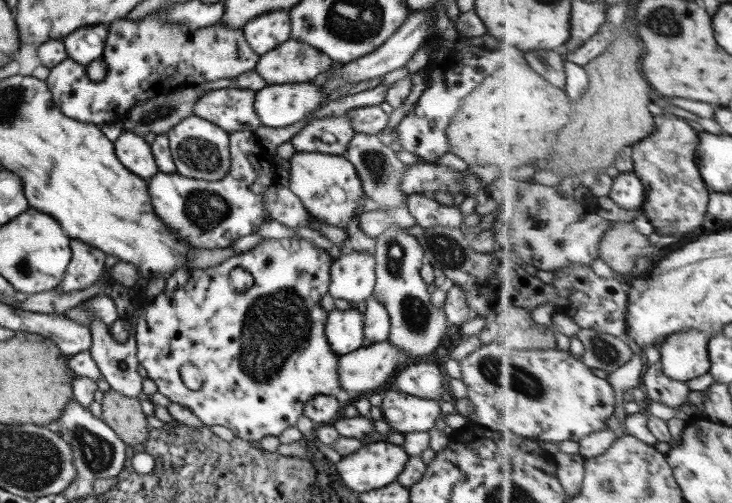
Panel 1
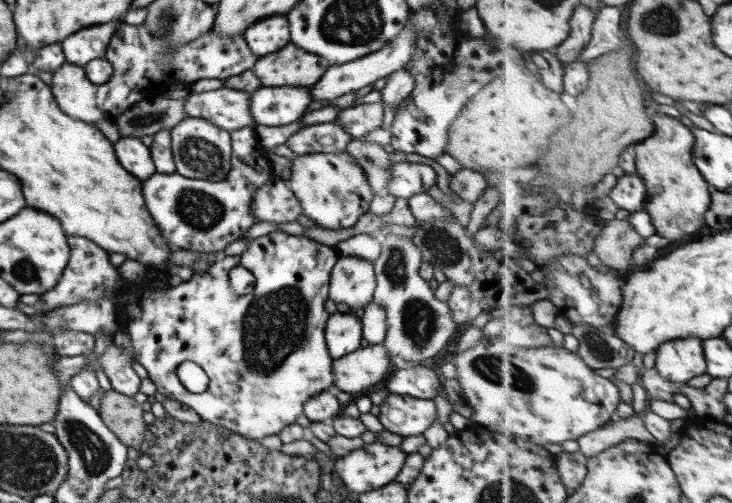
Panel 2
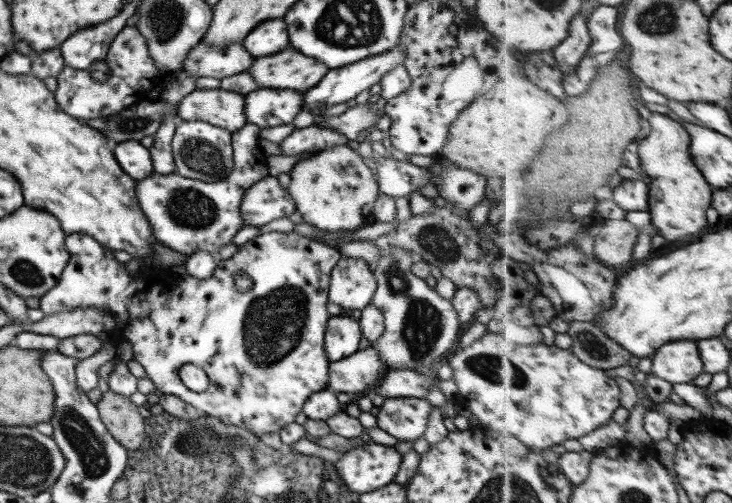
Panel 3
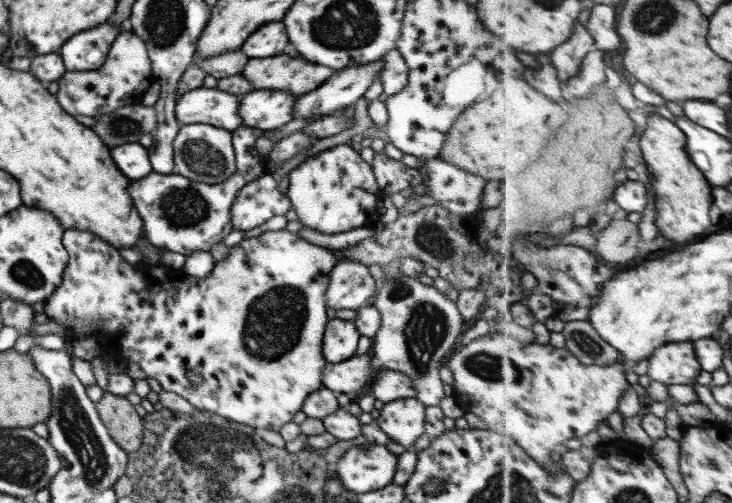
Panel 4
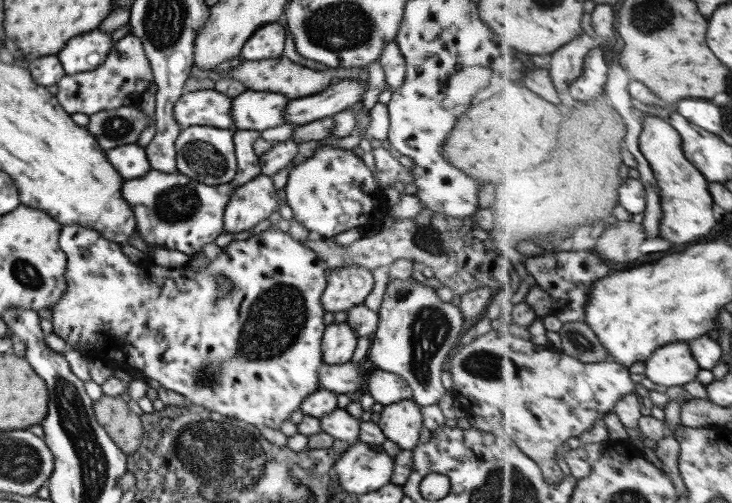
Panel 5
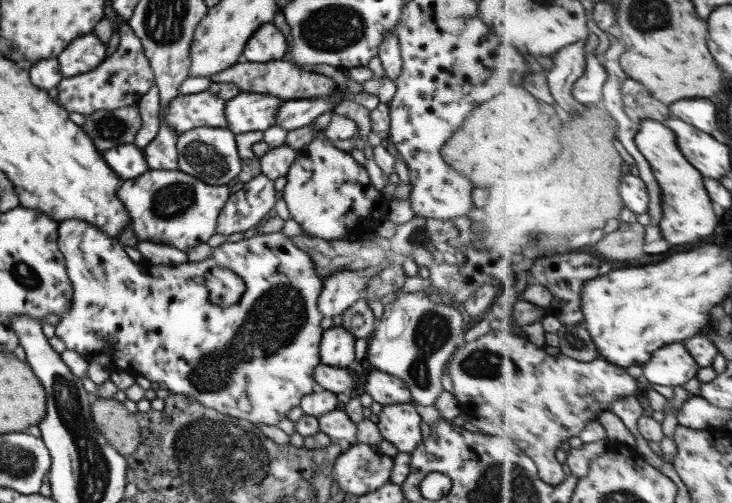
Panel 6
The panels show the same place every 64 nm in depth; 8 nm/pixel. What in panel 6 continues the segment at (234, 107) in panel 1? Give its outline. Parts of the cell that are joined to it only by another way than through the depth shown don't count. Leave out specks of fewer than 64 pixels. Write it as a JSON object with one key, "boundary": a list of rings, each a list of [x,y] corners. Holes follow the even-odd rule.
{"boundary":[[[207,90],[177,95],[163,107],[163,122],[177,135],[197,126],[226,128],[225,100]]]}

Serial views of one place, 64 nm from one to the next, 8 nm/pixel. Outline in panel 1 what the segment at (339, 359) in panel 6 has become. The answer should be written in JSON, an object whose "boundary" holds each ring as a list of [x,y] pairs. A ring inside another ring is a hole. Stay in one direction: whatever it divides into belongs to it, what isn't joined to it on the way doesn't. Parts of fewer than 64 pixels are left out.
{"boundary":[[[355,308],[327,312],[324,334],[333,354],[341,356],[357,350],[363,342],[363,314]]]}

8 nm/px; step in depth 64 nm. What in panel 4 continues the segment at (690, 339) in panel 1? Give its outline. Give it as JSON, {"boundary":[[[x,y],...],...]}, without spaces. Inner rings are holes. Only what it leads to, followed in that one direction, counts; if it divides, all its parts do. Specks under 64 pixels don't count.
{"boundary":[[[674,342],[660,346],[649,358],[646,377],[672,384],[694,384],[704,370],[695,344]]]}

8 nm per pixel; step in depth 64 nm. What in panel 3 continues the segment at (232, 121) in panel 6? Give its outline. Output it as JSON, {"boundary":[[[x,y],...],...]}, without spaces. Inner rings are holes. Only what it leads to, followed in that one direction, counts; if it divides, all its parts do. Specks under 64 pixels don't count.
{"boundary":[[[257,88],[245,95],[245,120],[260,129],[283,124],[290,126],[294,116],[300,112],[301,105],[303,105],[303,93],[297,90]]]}

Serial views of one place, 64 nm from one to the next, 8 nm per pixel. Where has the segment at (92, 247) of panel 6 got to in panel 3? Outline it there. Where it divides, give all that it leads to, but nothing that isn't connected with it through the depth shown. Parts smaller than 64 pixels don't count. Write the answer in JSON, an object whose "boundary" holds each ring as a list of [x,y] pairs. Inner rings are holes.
{"boundary":[[[269,232],[268,234],[259,234],[253,238],[253,240],[247,240],[245,244],[238,246],[237,251],[227,258],[221,259],[215,266],[212,274],[205,279],[197,279],[187,275],[187,277],[181,277],[177,279],[177,284],[166,288],[165,284],[160,286],[157,280],[154,280],[152,285],[147,282],[145,274],[143,275],[129,275],[125,269],[125,264],[119,263],[115,260],[113,251],[97,243],[91,236],[85,234],[67,234],[64,237],[64,247],[68,252],[67,264],[61,271],[60,277],[57,280],[57,284],[47,290],[41,299],[37,300],[34,304],[39,308],[43,314],[61,314],[65,312],[73,312],[79,308],[81,309],[94,309],[97,311],[109,312],[113,316],[112,328],[112,340],[122,342],[128,342],[131,346],[130,358],[139,362],[145,371],[146,377],[154,384],[161,394],[172,394],[187,402],[197,410],[199,414],[205,414],[208,417],[215,417],[229,425],[241,427],[241,429],[247,429],[251,432],[253,438],[261,435],[261,433],[277,433],[283,425],[289,424],[293,421],[296,414],[301,412],[303,403],[307,400],[307,397],[311,393],[317,392],[325,388],[325,382],[327,382],[327,372],[329,366],[329,360],[325,356],[323,335],[326,327],[326,320],[328,319],[326,311],[326,304],[328,303],[328,280],[330,272],[335,263],[340,259],[340,254],[334,247],[328,246],[323,243],[319,243],[315,240],[304,238],[299,234],[291,232]],[[233,272],[243,272],[251,278],[251,288],[241,292],[241,290],[235,291],[235,280],[233,280]],[[183,364],[195,364],[199,366],[201,370],[207,376],[208,385],[205,390],[201,392],[193,392],[189,390],[179,379],[179,368]]]}

